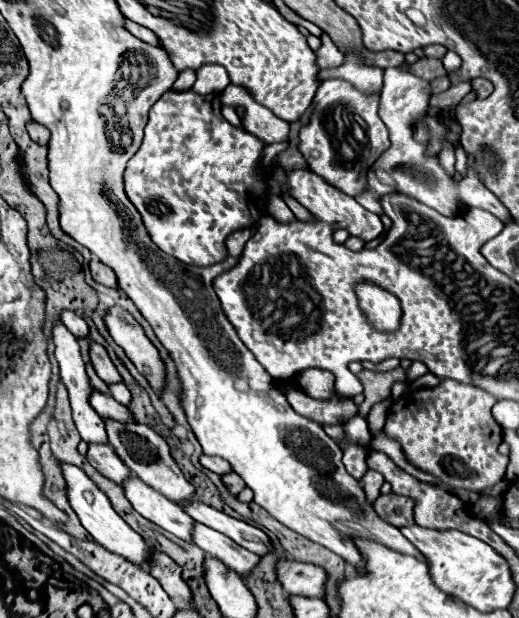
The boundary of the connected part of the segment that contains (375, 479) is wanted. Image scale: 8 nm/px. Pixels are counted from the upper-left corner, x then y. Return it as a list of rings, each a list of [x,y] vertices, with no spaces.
[[[368,470],[362,478],[362,484],[364,484],[364,492],[366,492],[366,500],[374,502],[378,496],[380,496],[380,486],[384,484],[384,478],[380,476],[380,472],[374,472],[374,470]]]

